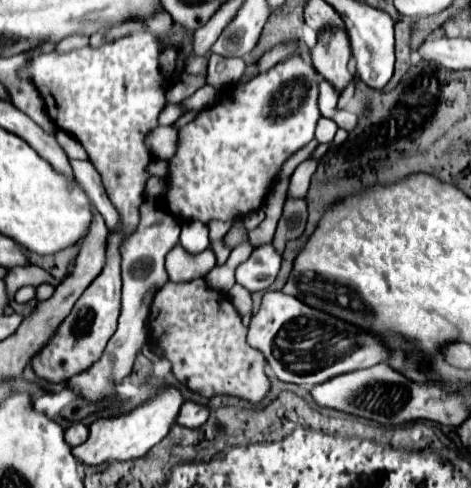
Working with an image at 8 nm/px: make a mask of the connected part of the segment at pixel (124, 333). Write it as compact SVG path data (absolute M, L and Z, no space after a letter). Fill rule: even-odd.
M153 203L141 205L141 223L135 235L131 235L125 241L125 247L121 247L121 255L123 255L123 265L121 265L123 301L121 303L123 307L119 315L119 327L115 335L109 339L101 359L69 381L69 387L77 387L87 401L97 401L97 399L113 395L113 385L121 383L121 379L125 379L131 373L135 355L141 351L149 333L149 309L151 309L153 297L169 281L169 273L165 269L165 255L169 253L169 249L173 249L179 243L179 235L181 235L181 223L173 215L169 215L167 211L159 209Z

